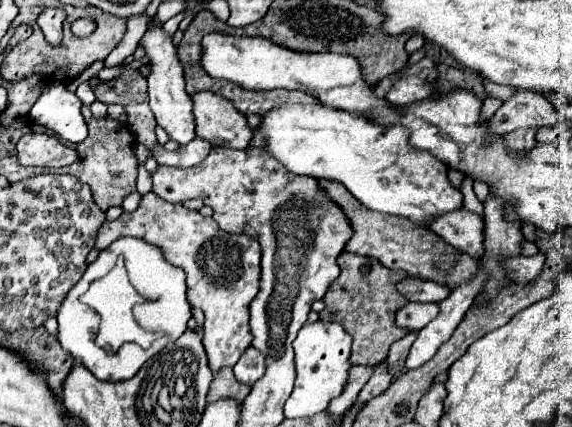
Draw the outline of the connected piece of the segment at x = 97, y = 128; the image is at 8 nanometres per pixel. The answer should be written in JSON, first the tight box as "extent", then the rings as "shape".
{"extent":[63,105,137,211],"shape":[[[83,105],[83,117],[89,125],[89,137],[79,143],[71,145],[69,141],[65,143],[67,147],[75,149],[79,153],[79,161],[73,165],[65,167],[63,173],[79,177],[83,183],[91,187],[93,201],[107,211],[113,205],[121,205],[121,201],[135,191],[135,181],[137,181],[137,157],[135,157],[135,135],[127,127],[127,123],[117,121],[113,117],[103,117],[95,119],[89,111],[89,105]]]}

